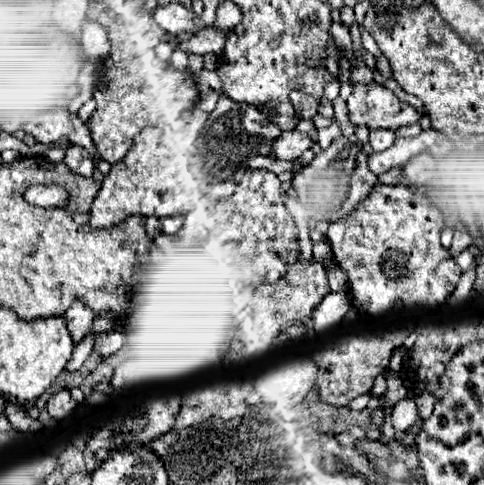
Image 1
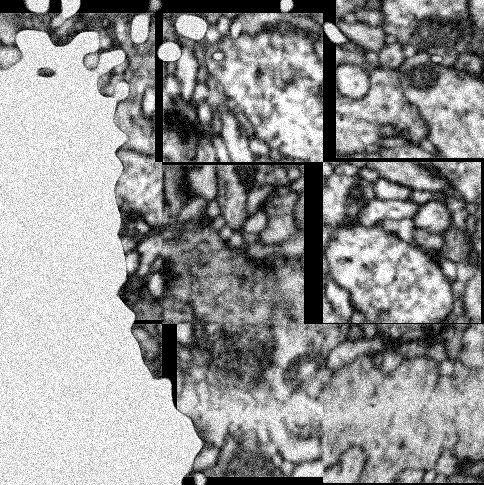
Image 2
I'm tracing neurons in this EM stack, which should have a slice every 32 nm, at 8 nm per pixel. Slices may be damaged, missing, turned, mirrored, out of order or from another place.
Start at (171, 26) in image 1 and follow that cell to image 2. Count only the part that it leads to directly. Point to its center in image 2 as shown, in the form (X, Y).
(188, 67)

